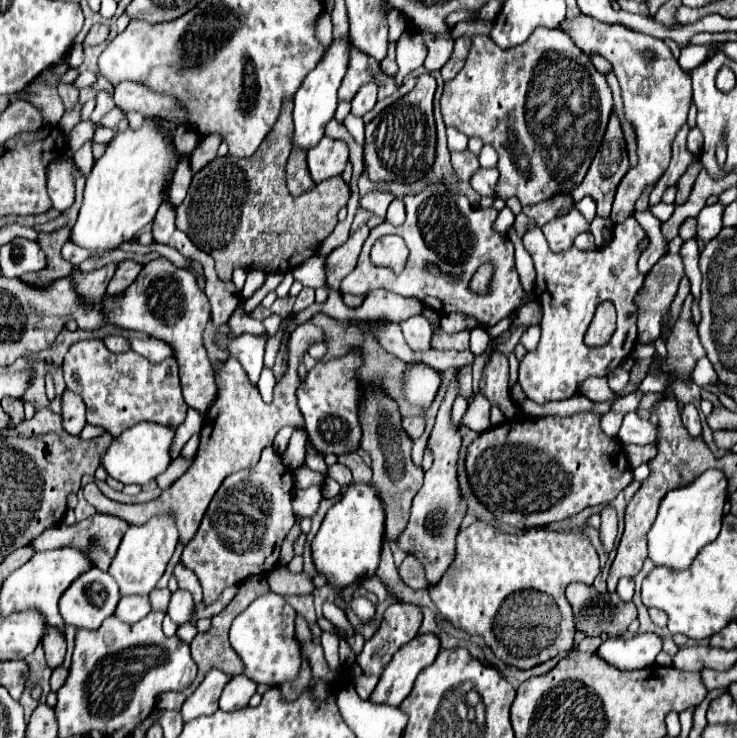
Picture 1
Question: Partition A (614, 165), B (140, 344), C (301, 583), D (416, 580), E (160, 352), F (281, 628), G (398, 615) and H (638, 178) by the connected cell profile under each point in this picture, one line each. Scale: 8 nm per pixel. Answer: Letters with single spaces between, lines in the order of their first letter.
A
B E
C
D
F
G
H

